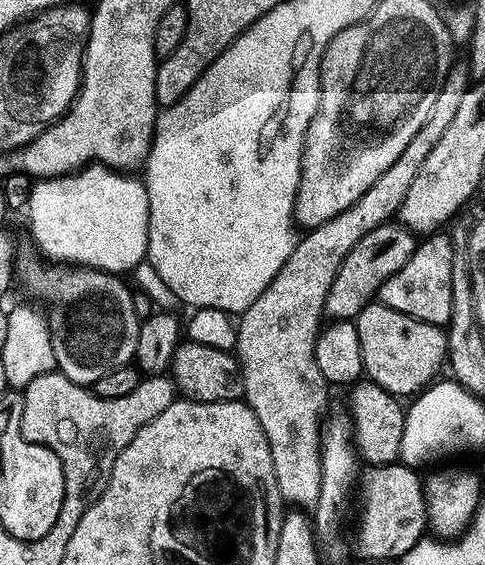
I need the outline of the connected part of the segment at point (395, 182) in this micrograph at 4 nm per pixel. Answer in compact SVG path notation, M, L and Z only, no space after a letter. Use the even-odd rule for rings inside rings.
M456 63L451 71L447 73L447 80L443 83L441 90L437 94L437 102L433 102L433 114L429 114L429 118L425 118L425 126L421 126L421 130L417 130L417 134L413 134L413 139L409 142L409 146L405 146L405 150L401 150L401 154L397 157L397 162L393 162L393 166L389 166L389 170L385 170L385 174L381 174L381 178L377 178L377 182L373 182L373 186L369 186L369 190L365 190L365 194L361 198L357 198L357 202L353 202L353 206L349 206L349 210L341 210L341 214L337 214L337 218L329 218L329 222L321 222L321 226L317 226L316 228L310 229L306 234L300 235L295 249L291 251L289 258L285 258L285 266L281 266L281 270L277 270L273 282L269 282L269 286L265 286L265 290L261 290L257 302L253 302L253 306L246 308L238 317L233 352L238 359L239 369L243 371L242 399L253 410L253 414L257 414L257 422L261 422L261 430L265 430L265 442L269 442L269 454L273 454L273 474L277 478L277 490L283 495L284 501L296 509L314 509L321 494L321 450L323 449L325 417L328 415L327 391L329 391L329 385L325 374L321 374L321 369L317 367L315 340L318 338L321 325L325 320L326 295L329 294L329 288L333 284L338 270L341 269L341 264L345 260L345 256L353 250L357 242L360 242L361 238L369 234L375 227L380 227L383 224L394 221L398 217L399 207L403 205L405 198L409 194L409 186L413 186L413 178L417 178L417 170L421 170L421 165L425 163L425 158L429 158L429 150L433 150L433 146L437 146L438 140L445 135L445 129L453 123L453 117L457 114L457 109L461 107L461 98L465 98L468 87L468 65L466 63Z

